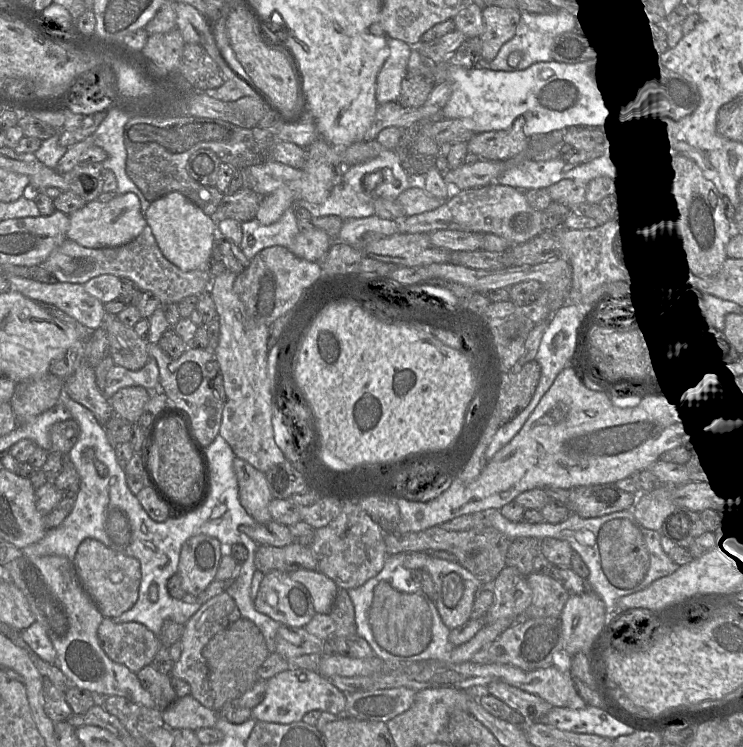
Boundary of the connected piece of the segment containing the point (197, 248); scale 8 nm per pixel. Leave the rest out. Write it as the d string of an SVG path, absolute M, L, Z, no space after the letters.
M170 192L150 203L145 219L163 255L182 271L209 269L212 251L220 241L217 223L180 192Z

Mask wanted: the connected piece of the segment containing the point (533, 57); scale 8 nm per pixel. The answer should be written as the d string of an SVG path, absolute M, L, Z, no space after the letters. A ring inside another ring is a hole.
M558 10L552 14L529 13L521 11L521 21L512 39L506 42L500 49L497 56L491 61L481 59L478 67L492 69L495 71L519 71L524 70L538 62L549 62L554 60L554 43L556 39L569 33L580 33L581 19L563 10ZM516 51L521 51L522 57L517 66L510 66L509 56Z

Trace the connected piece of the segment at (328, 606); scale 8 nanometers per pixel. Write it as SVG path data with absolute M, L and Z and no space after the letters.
M296 570L289 575L307 588L316 613L330 613L340 590L332 579L318 570Z

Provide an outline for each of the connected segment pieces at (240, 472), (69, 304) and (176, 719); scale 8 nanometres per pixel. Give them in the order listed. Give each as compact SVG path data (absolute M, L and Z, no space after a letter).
M238 457L233 461L233 468L238 481L239 500L243 508L258 524L271 521L269 504L272 494L265 473Z
M9 276L10 290L37 302L47 303L76 319L89 330L102 326L106 315L104 304L86 292L82 284L42 283L30 278Z
M191 694L177 698L162 711L165 726L170 730L185 728L197 731L200 728L214 727L219 712L206 708Z

